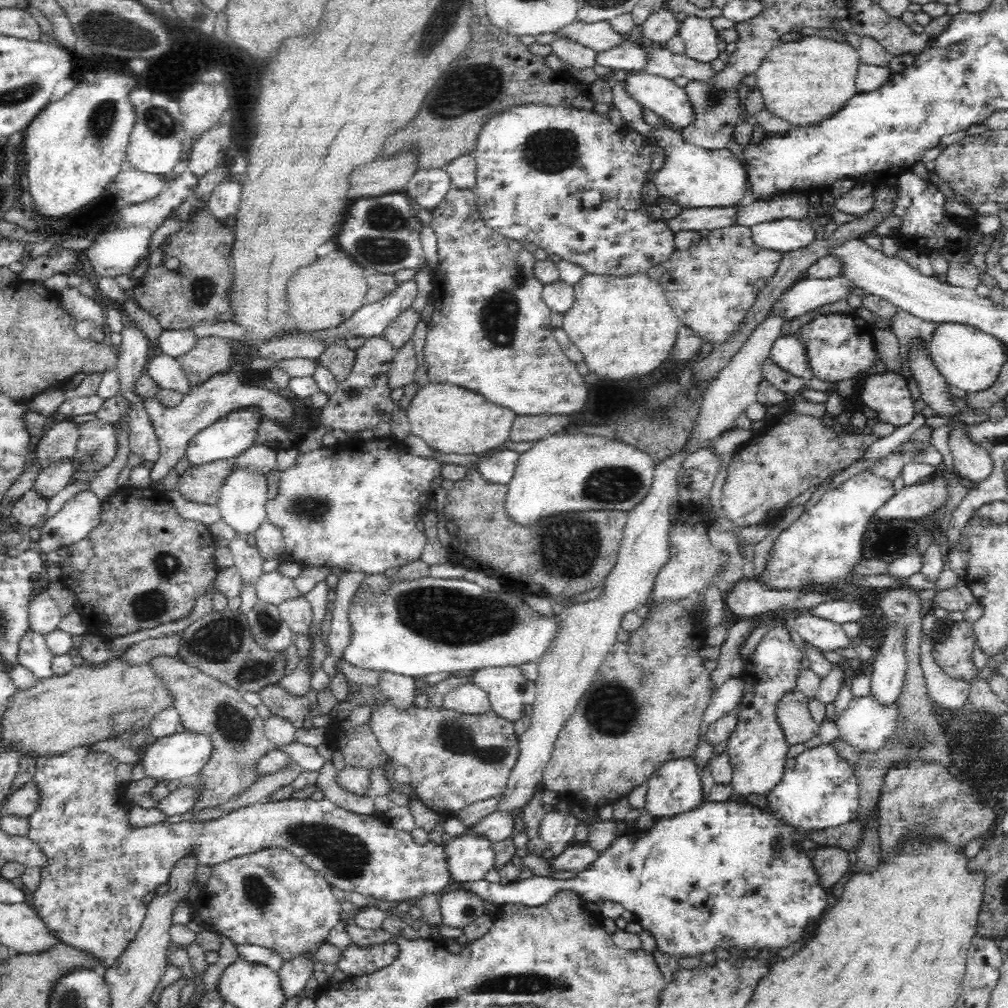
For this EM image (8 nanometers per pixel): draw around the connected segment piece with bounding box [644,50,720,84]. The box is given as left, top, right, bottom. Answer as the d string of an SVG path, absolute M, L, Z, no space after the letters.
M648 50L648 52L652 54L652 60L648 62L648 68L644 70L646 74L662 76L662 78L668 78L668 80L674 80L674 78L678 78L678 76L686 76L690 82L702 82L702 84L712 84L716 78L720 78L720 76L718 76L720 72L716 72L710 64L692 60L692 58L688 58L686 54L684 54L684 56L672 54L670 50L664 50L664 52L652 52L652 50Z

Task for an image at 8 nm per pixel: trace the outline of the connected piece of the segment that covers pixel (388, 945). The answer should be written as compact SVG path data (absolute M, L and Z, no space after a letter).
M390 938L386 942L368 944L368 946L352 942L350 946L346 946L342 950L342 956L338 962L340 970L346 972L348 978L354 978L354 976L378 972L378 970L394 964L394 960L400 956L400 944L394 940L396 938Z

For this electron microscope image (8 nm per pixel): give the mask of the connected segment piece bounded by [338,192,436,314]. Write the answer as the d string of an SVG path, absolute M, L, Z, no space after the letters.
M404 192L356 200L354 208L350 210L350 218L346 218L346 226L342 228L342 238L338 238L338 244L342 246L342 250L350 252L350 256L358 264L362 264L368 272L390 274L390 276L396 274L398 270L416 272L414 280L420 282L420 292L416 294L416 302L412 304L412 308L416 308L422 314L434 290L436 270L428 266L428 260L422 252L420 236L424 226L418 214L410 208L410 204L412 202Z

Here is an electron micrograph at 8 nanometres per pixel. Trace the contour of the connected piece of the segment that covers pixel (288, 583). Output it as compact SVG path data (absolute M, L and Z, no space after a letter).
M278 570L274 572L266 572L258 578L256 582L256 590L258 590L258 598L264 602L272 602L276 606L280 606L284 600L302 596L298 592L298 588L294 586L294 580L290 580L288 576L280 574Z

